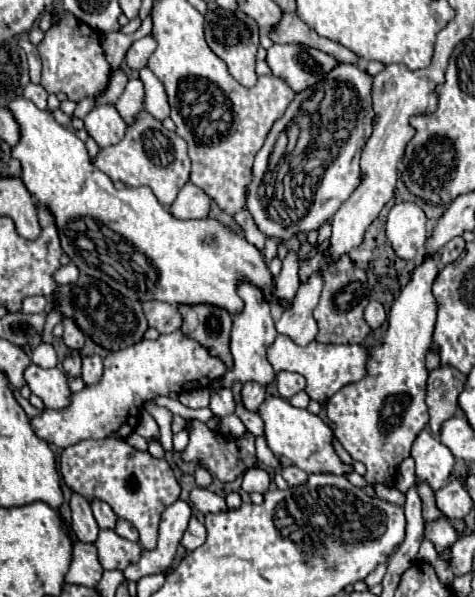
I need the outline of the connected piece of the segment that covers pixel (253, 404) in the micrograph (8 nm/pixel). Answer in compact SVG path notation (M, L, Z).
M245 383L243 389L241 389L241 405L247 409L247 411L253 411L257 413L259 411L259 405L263 403L265 395L263 395L265 387L261 387L259 383Z

